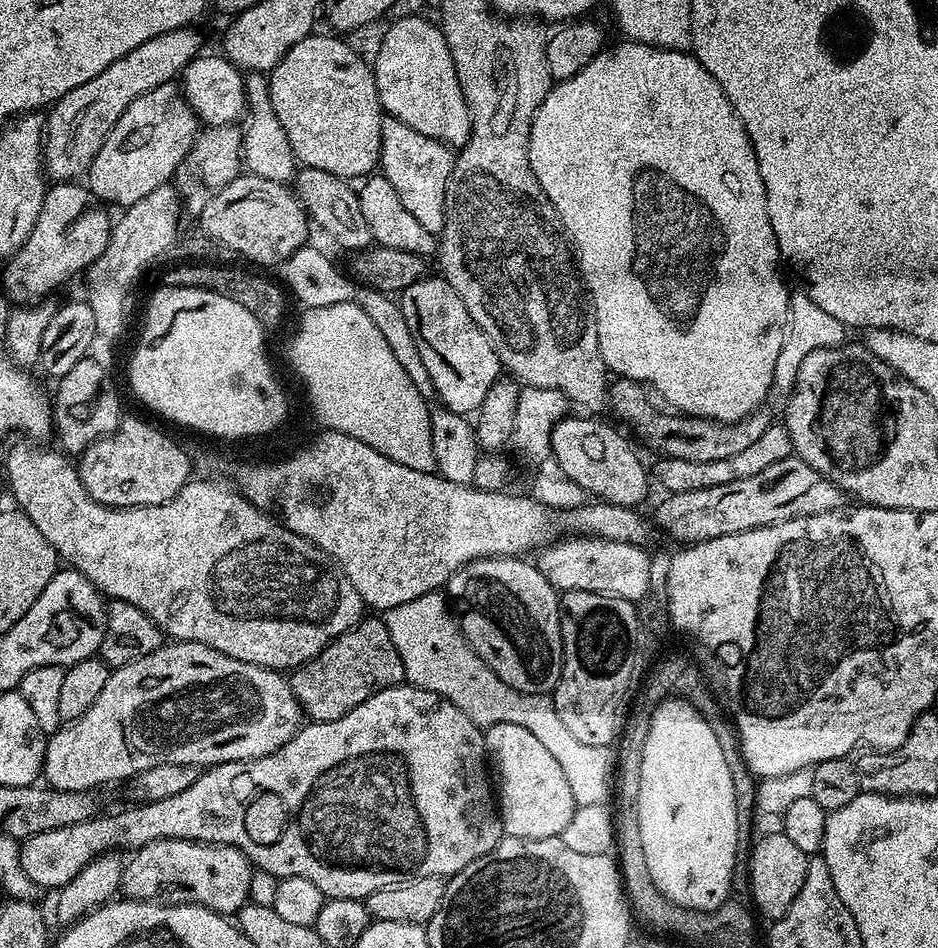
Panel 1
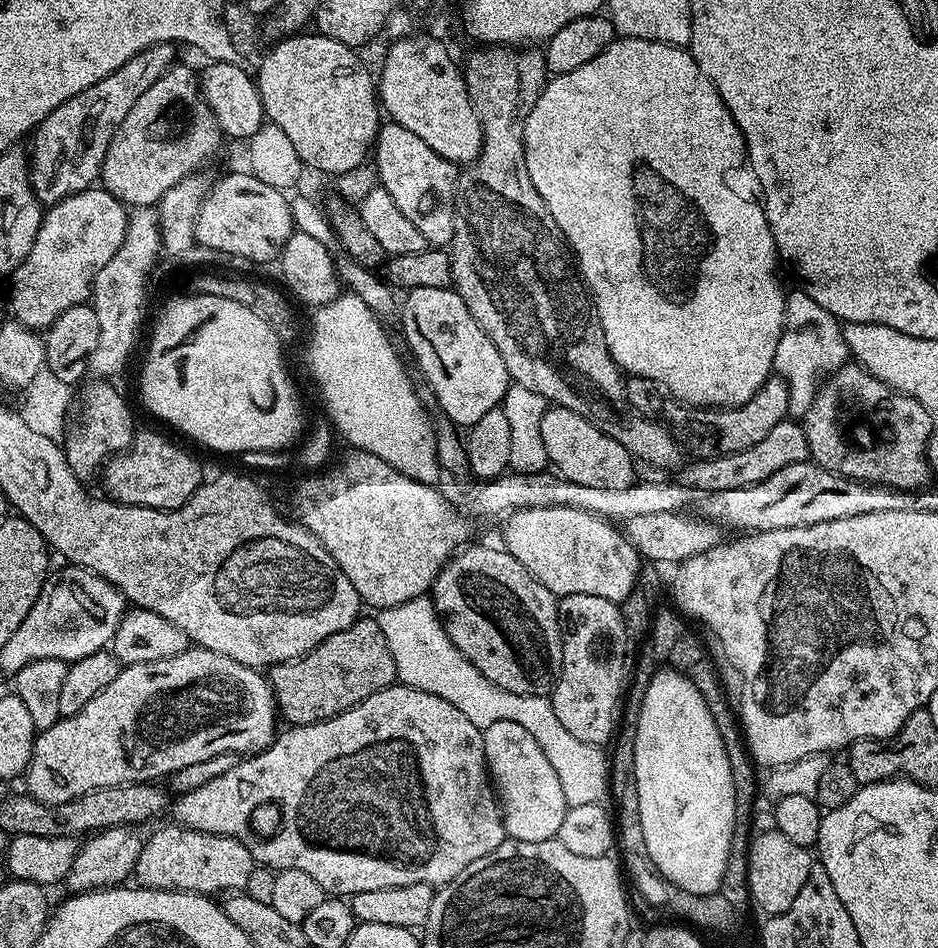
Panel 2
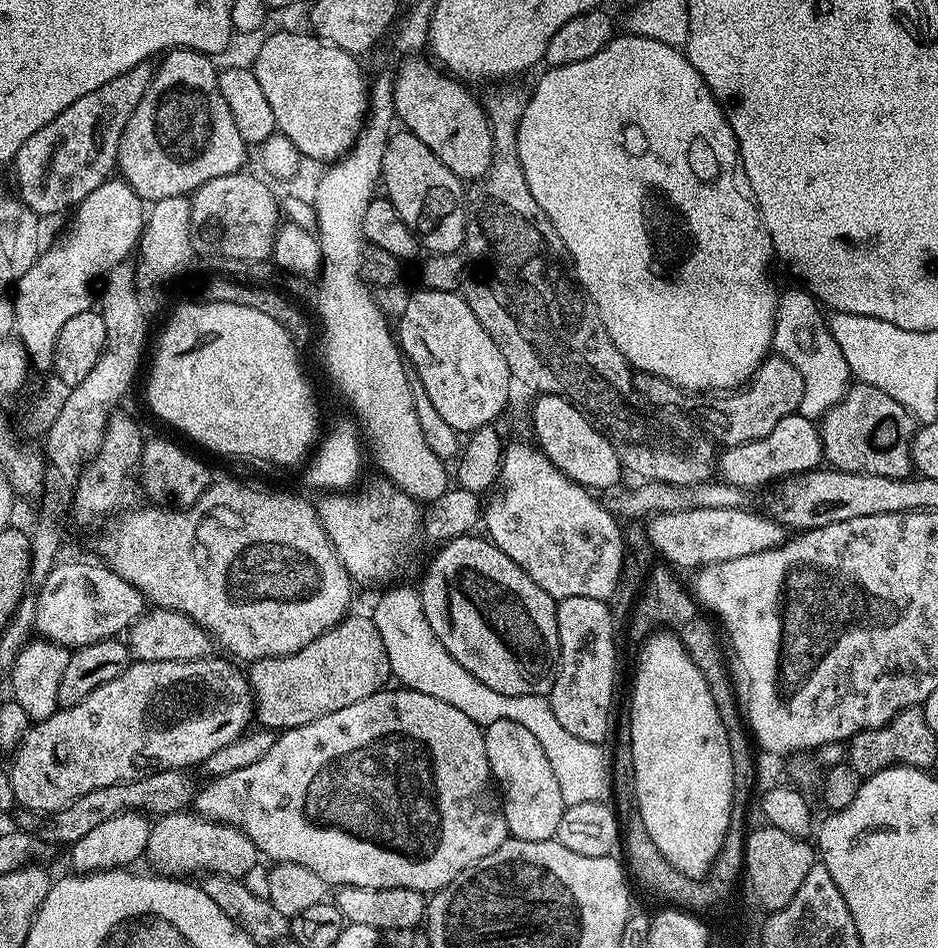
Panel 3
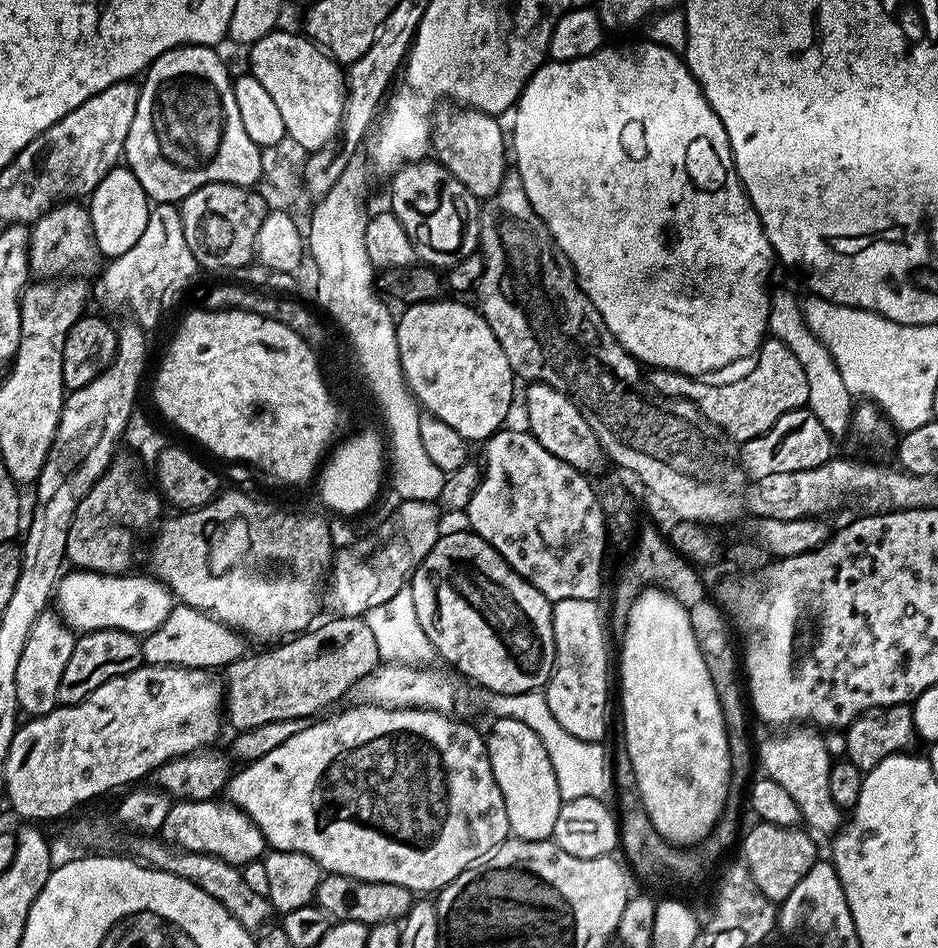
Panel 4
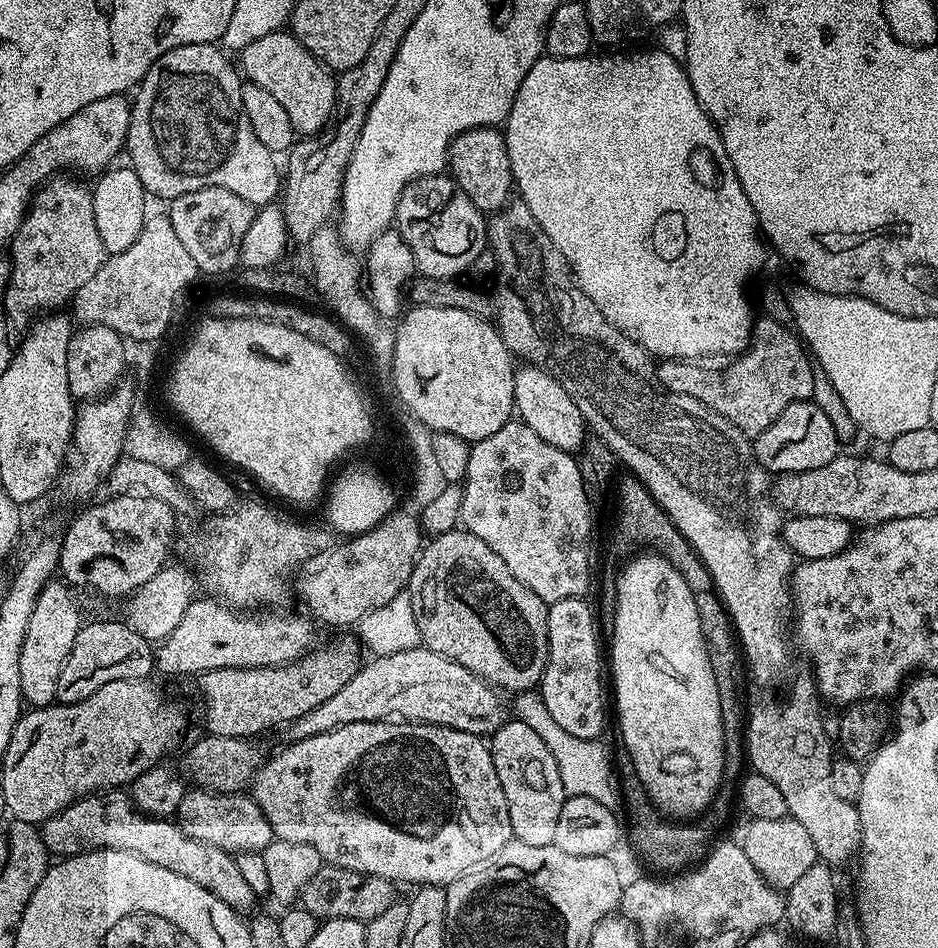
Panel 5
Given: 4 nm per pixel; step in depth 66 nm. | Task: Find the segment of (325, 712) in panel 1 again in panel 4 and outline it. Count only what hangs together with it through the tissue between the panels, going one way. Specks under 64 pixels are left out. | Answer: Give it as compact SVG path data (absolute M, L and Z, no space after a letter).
M333 615L331 619L325 624L317 623L309 627L287 642L269 647L272 648L269 652L260 652L257 656L245 654L242 659L228 665L222 679L226 685L226 720L227 723L229 720L233 724L233 729L266 726L266 722L278 722L286 718L308 720L317 717L328 710L323 708L338 703L343 696L345 699L359 680L380 667L382 661L378 646L374 642L374 634L370 634L370 626L366 626L364 619L342 615Z

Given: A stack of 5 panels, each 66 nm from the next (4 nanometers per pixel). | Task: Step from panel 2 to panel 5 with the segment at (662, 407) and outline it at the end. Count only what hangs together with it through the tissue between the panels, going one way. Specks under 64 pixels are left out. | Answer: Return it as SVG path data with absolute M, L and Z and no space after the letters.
M761 319L755 321L746 351L731 361L733 364L728 372L720 368L699 368L699 363L686 360L661 359L654 368L655 383L665 392L698 398L698 402L734 422L734 426L738 426L738 430L745 432L749 438L761 436L778 418L778 414L786 410L786 406L796 400L813 399L818 377L799 335L787 323Z

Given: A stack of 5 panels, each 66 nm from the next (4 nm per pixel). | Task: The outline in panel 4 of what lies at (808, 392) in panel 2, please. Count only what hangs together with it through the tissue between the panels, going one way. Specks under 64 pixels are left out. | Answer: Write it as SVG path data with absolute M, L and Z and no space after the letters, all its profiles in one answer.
M776 287L769 295L770 314L768 315L769 333L784 345L790 347L802 370L806 371L806 380L809 383L807 394L807 407L819 418L822 426L831 434L833 441L840 442L849 435L851 429L853 397L846 390L846 384L842 382L842 376L838 373L834 360L830 357L821 340L818 339L805 324L803 309L800 300L788 290Z

